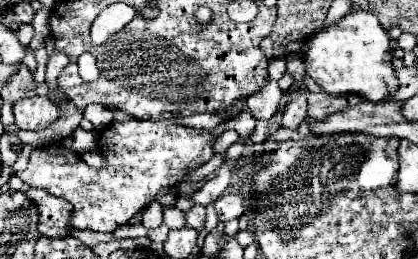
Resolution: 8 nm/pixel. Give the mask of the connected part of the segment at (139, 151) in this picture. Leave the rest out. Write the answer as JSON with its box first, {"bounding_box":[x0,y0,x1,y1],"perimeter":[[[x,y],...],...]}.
{"bounding_box":[16,110,214,233],"perimeter":[[[118,110],[100,139],[100,151],[106,157],[106,167],[82,167],[78,153],[62,145],[40,147],[30,155],[28,167],[16,173],[26,187],[44,189],[72,203],[72,227],[112,233],[118,225],[126,225],[142,207],[154,201],[162,187],[172,187],[184,169],[206,163],[214,151],[214,135],[210,131],[190,129],[170,120],[138,119]]]}

